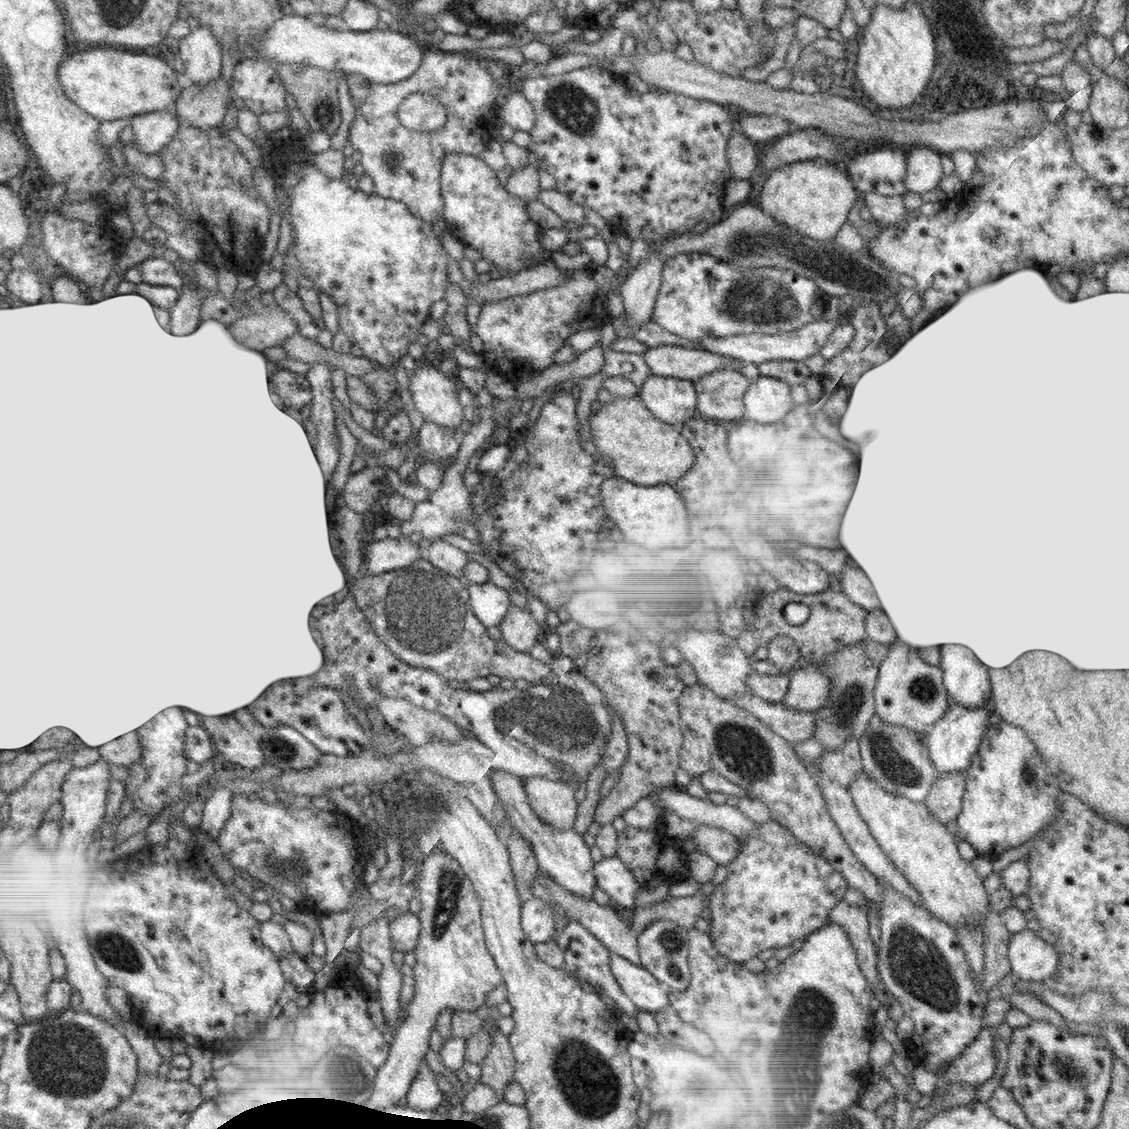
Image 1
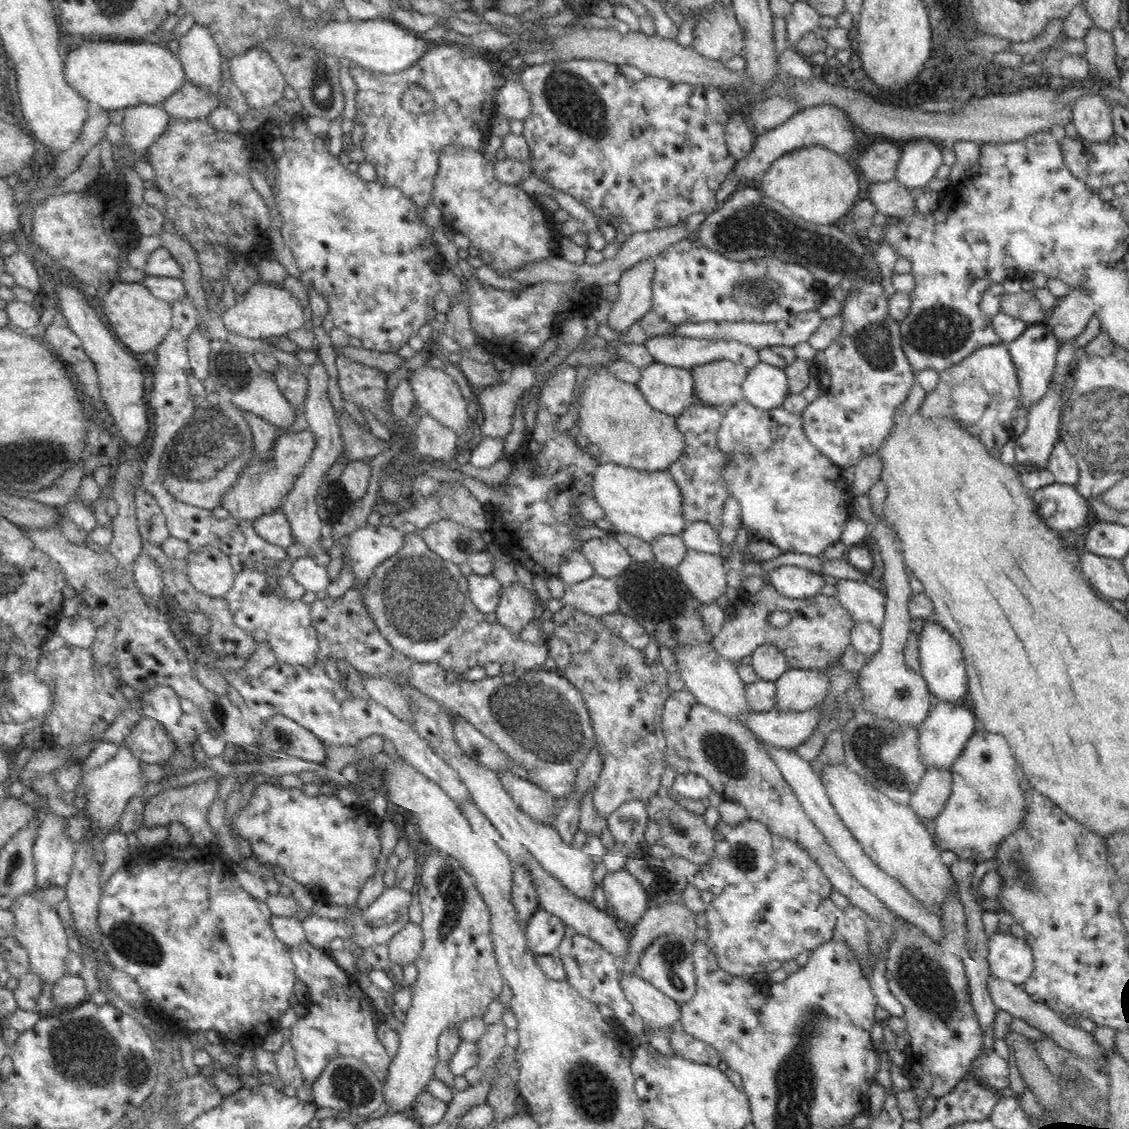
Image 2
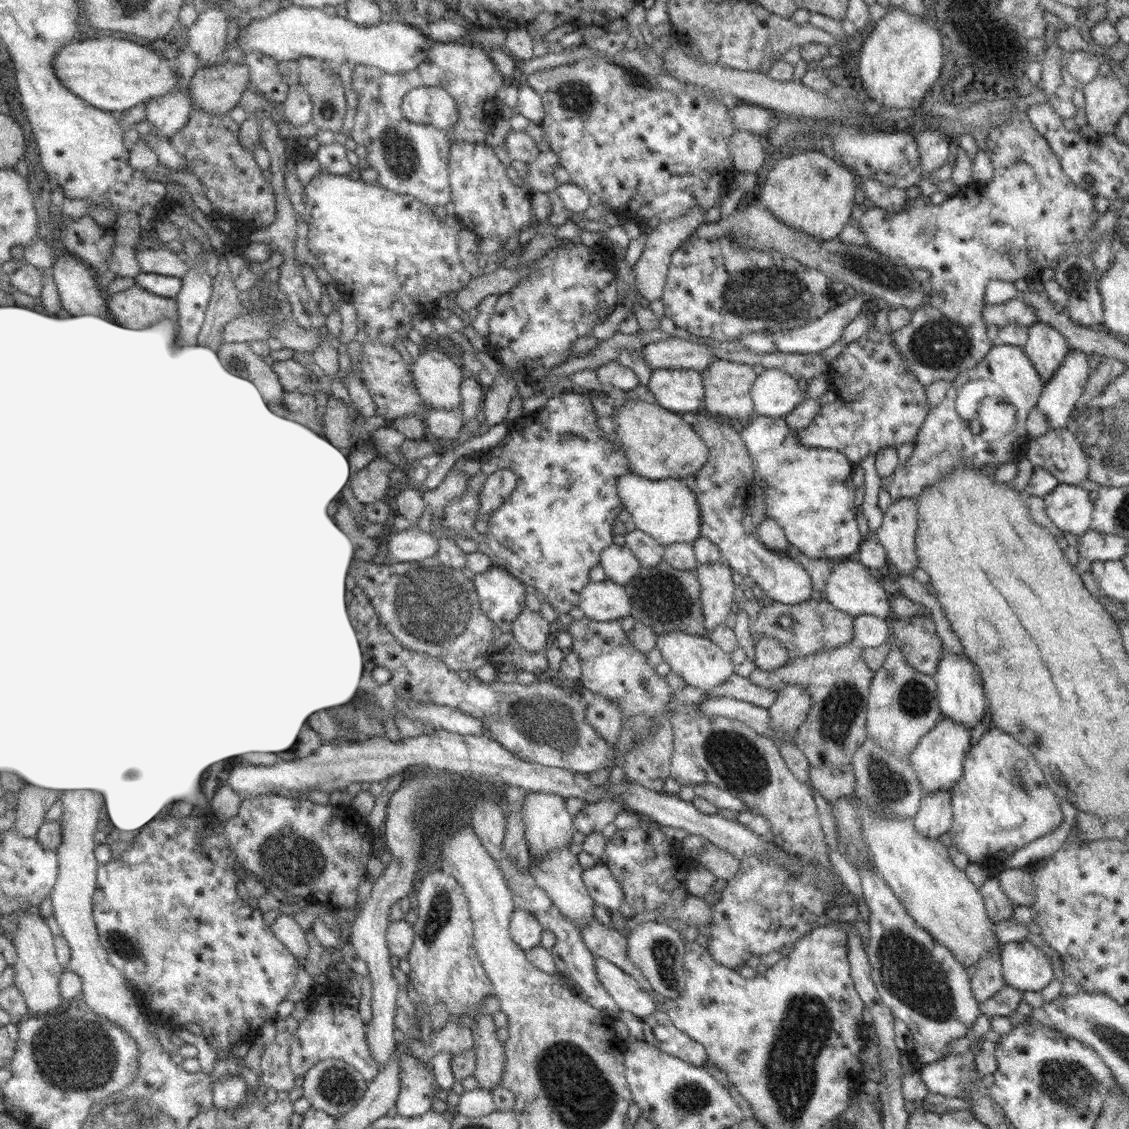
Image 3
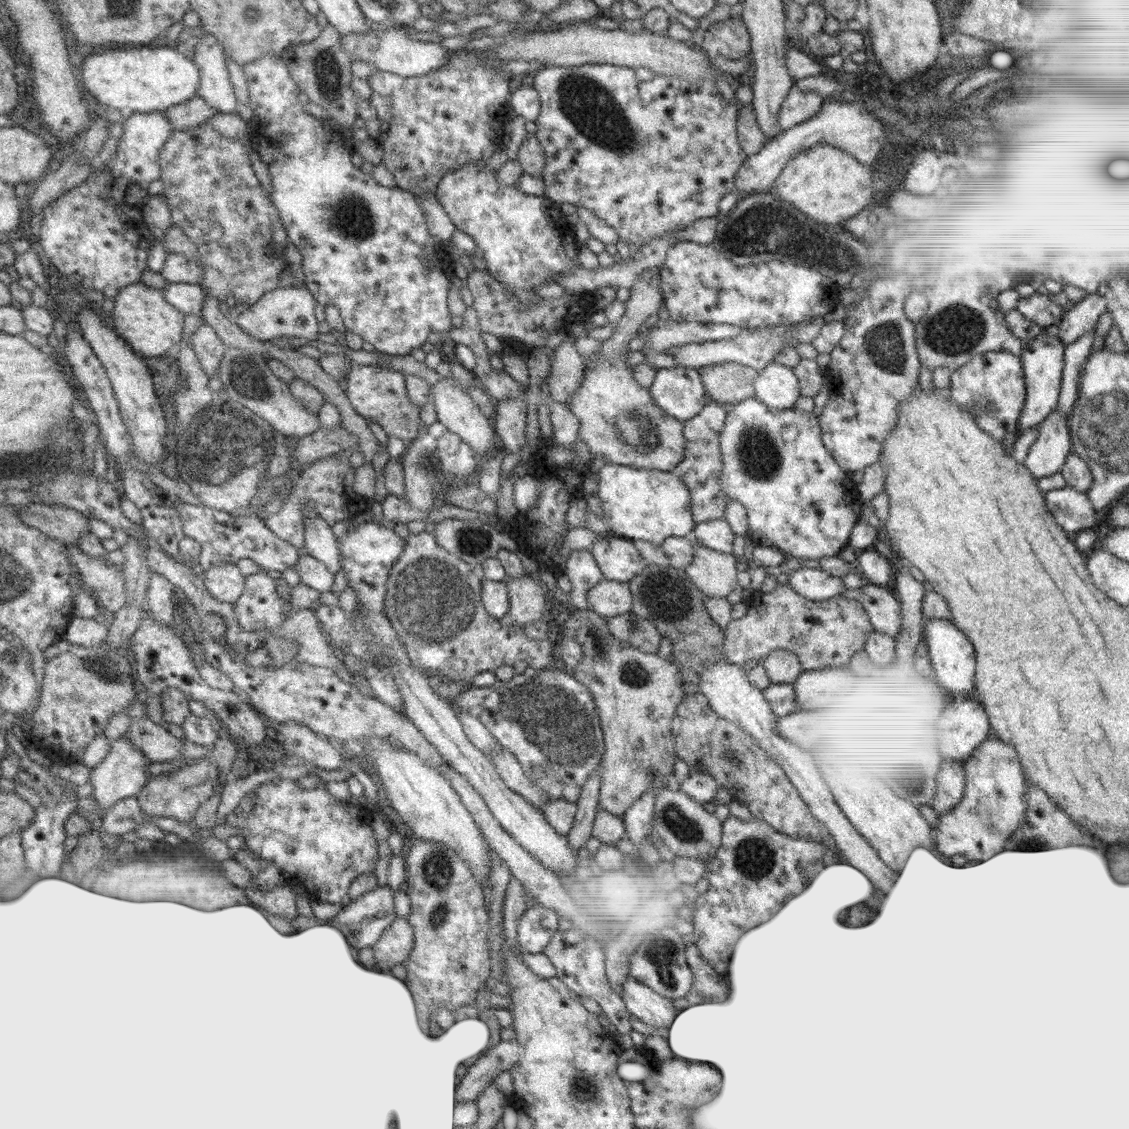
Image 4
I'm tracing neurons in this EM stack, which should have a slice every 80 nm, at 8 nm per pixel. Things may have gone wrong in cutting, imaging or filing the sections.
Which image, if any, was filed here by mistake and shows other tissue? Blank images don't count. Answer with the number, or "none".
none

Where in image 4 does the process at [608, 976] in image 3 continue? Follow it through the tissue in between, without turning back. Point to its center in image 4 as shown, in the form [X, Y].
[651, 1009]

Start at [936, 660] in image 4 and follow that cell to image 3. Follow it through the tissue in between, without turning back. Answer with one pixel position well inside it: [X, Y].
[962, 699]

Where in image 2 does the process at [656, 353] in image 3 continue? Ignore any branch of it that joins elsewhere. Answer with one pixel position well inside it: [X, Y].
[684, 353]

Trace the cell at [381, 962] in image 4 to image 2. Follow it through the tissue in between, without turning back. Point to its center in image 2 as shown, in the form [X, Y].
[403, 948]

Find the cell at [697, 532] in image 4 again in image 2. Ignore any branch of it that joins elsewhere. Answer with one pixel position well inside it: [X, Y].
[704, 538]

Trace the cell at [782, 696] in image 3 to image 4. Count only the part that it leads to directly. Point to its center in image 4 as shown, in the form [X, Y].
[814, 689]

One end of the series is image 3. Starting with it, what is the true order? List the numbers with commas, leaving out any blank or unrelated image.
3, 1, 2, 4

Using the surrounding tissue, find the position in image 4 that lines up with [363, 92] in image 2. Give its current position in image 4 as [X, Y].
[373, 95]

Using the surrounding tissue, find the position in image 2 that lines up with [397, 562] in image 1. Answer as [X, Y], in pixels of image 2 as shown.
[394, 551]

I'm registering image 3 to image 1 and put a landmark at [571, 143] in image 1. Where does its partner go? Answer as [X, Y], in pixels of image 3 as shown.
[578, 135]

